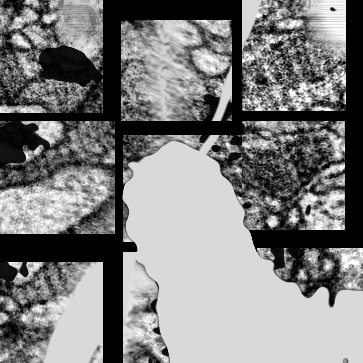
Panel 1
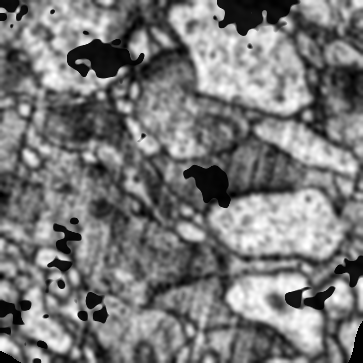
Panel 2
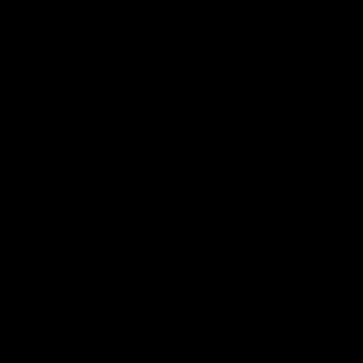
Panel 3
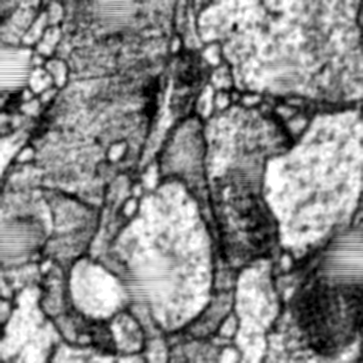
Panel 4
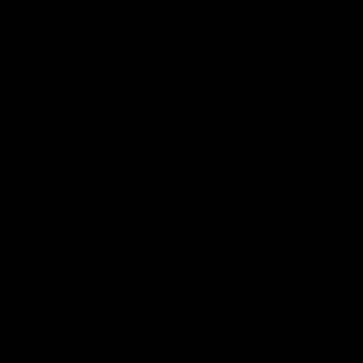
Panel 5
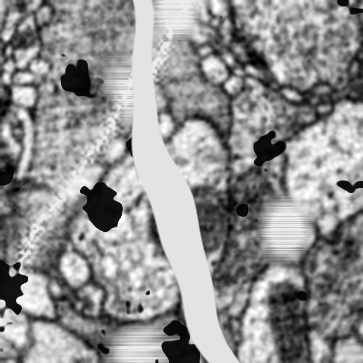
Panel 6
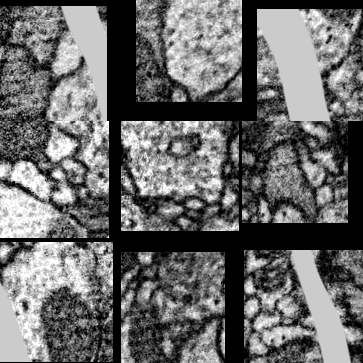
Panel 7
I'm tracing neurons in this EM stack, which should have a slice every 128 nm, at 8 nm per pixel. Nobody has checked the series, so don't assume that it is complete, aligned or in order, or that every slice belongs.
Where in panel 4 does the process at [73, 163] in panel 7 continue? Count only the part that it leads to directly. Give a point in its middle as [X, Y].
[128, 337]

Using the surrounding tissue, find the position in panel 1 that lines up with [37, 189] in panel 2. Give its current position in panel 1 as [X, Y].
[295, 83]

